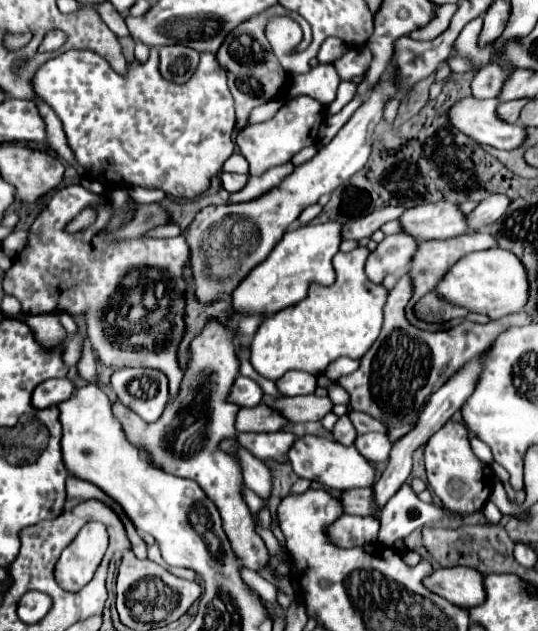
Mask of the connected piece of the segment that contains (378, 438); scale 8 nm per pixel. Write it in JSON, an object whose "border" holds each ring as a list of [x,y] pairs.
{"border":[[[366,433],[366,435],[358,435],[354,441],[356,449],[370,459],[370,463],[378,463],[378,461],[386,461],[392,449],[392,443],[386,439],[386,433]]]}

